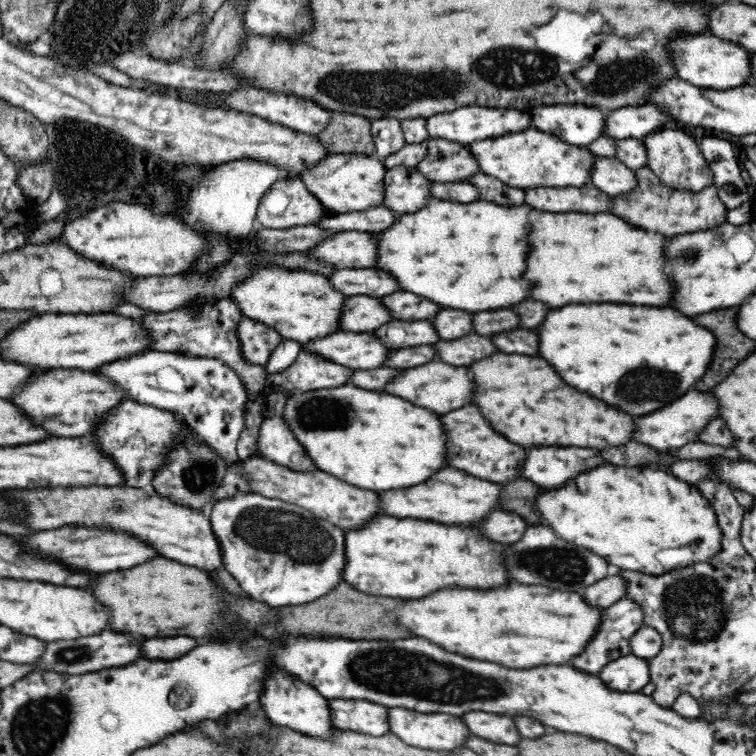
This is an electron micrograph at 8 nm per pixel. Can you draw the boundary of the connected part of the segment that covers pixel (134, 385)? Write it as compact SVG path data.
M154 350L112 364L104 364L94 372L112 378L112 382L118 382L132 400L156 406L160 410L170 410L184 418L184 422L192 426L196 434L206 440L228 466L240 462L238 440L240 434L244 434L242 430L246 426L248 390L244 388L240 374L232 366L224 364L218 358L198 358Z

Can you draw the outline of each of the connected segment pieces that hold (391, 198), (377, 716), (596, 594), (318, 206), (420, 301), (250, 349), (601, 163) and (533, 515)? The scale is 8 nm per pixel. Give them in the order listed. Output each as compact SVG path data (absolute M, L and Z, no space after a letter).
M394 166L384 178L384 206L398 216L424 210L432 202L432 180L418 168Z
M328 700L332 710L332 724L340 730L356 730L370 736L390 734L388 708L364 700Z
M614 574L608 576L592 586L588 586L584 590L584 598L596 606L596 608L610 608L612 604L616 604L618 600L626 598L626 580L622 578L622 574Z
M284 178L264 194L256 218L264 228L288 230L294 226L318 226L326 212L328 208L300 178Z
M394 292L386 294L386 298L380 298L382 304L392 312L396 320L434 320L436 314L440 314L442 306L436 306L436 302L428 298L420 298L418 294L412 292Z
M252 318L240 320L238 336L242 342L242 356L250 364L260 364L260 366L266 366L272 352L284 342L284 338L282 338L282 334L278 334L278 330L262 324L262 322L254 322Z
M616 156L598 158L592 170L592 184L610 196L626 196L636 190L638 178L636 178L636 170L628 168Z
M518 480L514 484L502 484L504 492L502 492L502 502L500 506L504 510L514 510L518 514L522 514L528 522L528 524L540 524L540 514L538 514L538 496L546 492L546 488L542 486L536 486L534 482L528 482L528 480Z

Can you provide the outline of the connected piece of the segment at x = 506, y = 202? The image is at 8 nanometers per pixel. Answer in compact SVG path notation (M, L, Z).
M478 172L468 182L478 188L480 200L496 202L500 206L520 206L520 204L526 204L526 192L522 188L508 186L500 178L492 178L490 174Z

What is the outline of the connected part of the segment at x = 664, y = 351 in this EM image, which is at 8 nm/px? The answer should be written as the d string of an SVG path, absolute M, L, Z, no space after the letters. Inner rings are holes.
M586 304L586 306L564 306L550 312L542 324L540 336L542 346L540 354L554 364L560 376L600 400L606 400L612 406L620 406L626 414L646 416L656 410L662 410L682 398L692 390L710 370L712 356L716 350L716 336L698 326L684 314L678 314L672 308L652 308L652 306L620 306L620 304Z

